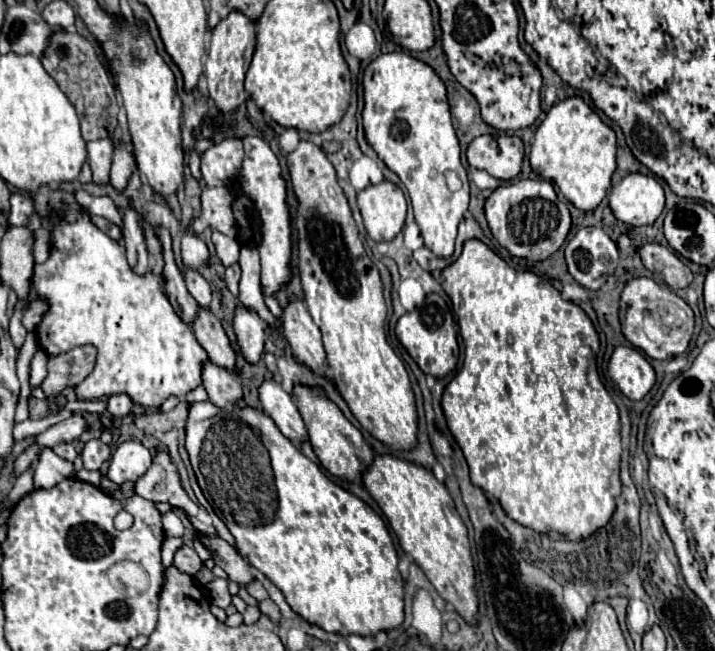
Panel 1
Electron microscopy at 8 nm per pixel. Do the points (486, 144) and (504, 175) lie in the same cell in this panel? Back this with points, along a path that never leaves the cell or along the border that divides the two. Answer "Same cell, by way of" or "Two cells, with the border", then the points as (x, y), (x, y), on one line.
Same cell, by way of (494, 160)

